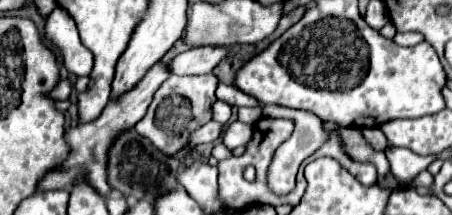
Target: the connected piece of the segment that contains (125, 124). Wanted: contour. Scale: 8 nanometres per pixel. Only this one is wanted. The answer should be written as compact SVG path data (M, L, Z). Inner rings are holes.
M156 62L148 70L148 74L140 80L140 86L136 86L136 90L130 90L122 98L114 98L114 102L110 100L108 106L102 110L100 118L96 118L96 120L92 120L88 124L72 126L66 132L66 142L72 144L68 160L60 168L48 172L40 180L38 190L70 190L76 182L88 182L96 192L100 192L104 198L108 198L112 194L110 186L106 184L106 152L108 152L110 142L116 138L116 134L134 128L134 124L146 114L146 110L148 110L148 106L150 106L150 102L154 98L154 92L170 76L172 76L172 72L168 70L168 62Z

